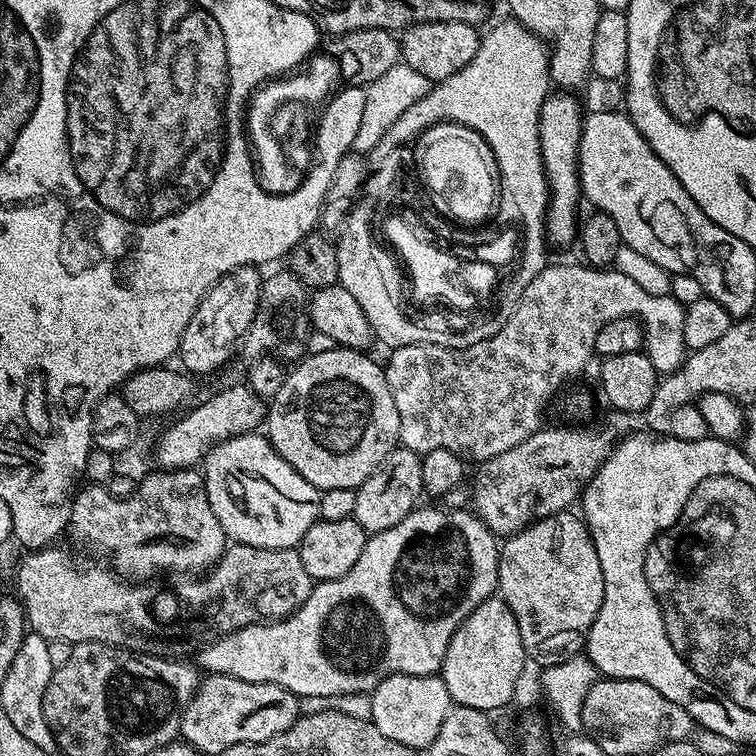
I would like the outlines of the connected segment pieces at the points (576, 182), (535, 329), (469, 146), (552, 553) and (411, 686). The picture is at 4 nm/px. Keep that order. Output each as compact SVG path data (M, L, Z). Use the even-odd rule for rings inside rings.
M550 94L544 99L544 105L538 118L538 138L540 153L544 163L544 173L548 179L548 213L544 216L544 234L549 245L568 244L577 239L578 216L576 203L581 203L580 169L578 167L578 146L584 125L584 116L580 104L562 94Z
M558 270L558 280L548 280L548 276L544 276L544 280L535 277L534 282L526 285L523 292L520 293L520 301L516 304L514 314L504 323L502 330L498 330L490 338L474 342L465 348L447 348L437 344L411 344L391 349L387 353L388 364L383 365L383 370L386 386L390 386L390 395L394 397L394 406L398 406L399 443L403 447L421 454L430 450L450 450L454 454L464 457L468 462L472 462L472 460L483 462L498 454L506 454L506 450L514 450L514 446L518 446L518 442L526 442L526 438L530 438L530 434L540 431L545 423L544 411L548 408L548 399L567 380L572 380L575 376L579 377L586 362L593 359L598 330L602 330L602 318L608 318L608 314L588 314L583 301L570 294L570 270Z
M439 122L426 129L414 142L414 160L420 164L416 170L417 177L421 179L428 191L435 197L436 204L445 212L459 216L461 219L479 219L487 216L493 210L494 190L492 164L493 152L489 144L474 129L454 122Z
M565 510L558 514L550 514L546 518L536 520L532 524L526 524L520 531L507 537L499 545L500 561L498 562L498 595L500 599L510 606L510 614L514 614L514 622L518 622L518 634L522 634L522 646L525 657L529 661L544 660L543 662L557 662L575 656L585 647L590 626L594 626L594 618L598 618L598 610L602 610L604 601L604 579L602 578L602 562L598 562L598 550L594 546L592 536L588 532L588 526L575 511Z
M394 674L388 676L371 692L371 722L386 734L386 738L394 738L394 742L402 742L402 746L410 746L417 750L427 750L438 738L438 730L442 730L442 722L446 722L446 714L454 707L450 694L446 690L443 675L411 676L410 674Z

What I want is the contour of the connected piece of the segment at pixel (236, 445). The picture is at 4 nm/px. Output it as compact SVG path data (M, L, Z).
M247 432L244 436L231 436L212 445L202 461L202 475L206 494L210 498L210 506L218 522L222 522L222 530L229 541L259 548L296 548L301 538L310 530L310 526L320 519L318 502L321 491L310 486L286 458L274 450L267 435Z

